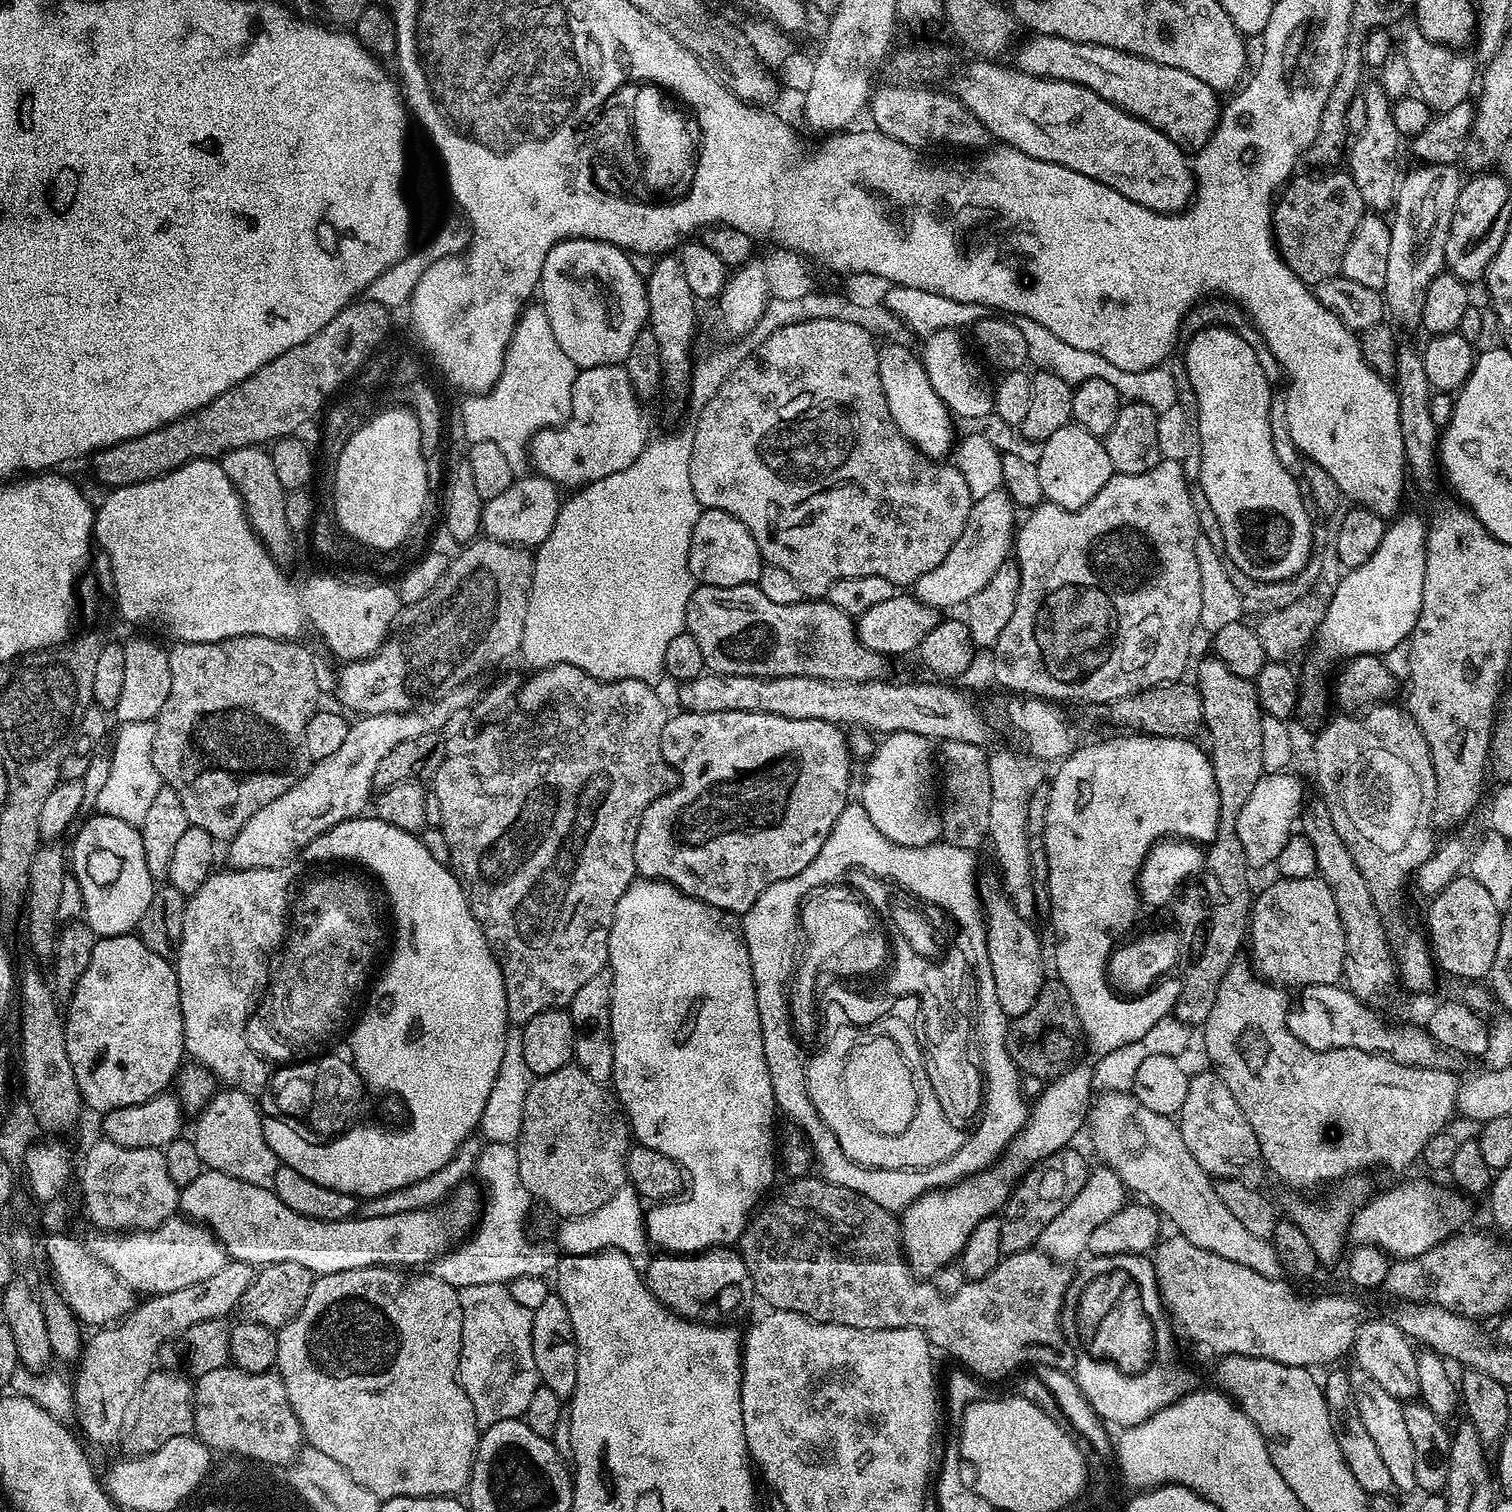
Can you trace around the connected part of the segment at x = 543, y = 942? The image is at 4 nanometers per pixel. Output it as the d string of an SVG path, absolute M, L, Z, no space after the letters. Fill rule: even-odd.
M551 664L549 668L537 668L531 675L532 677L525 684L523 681L519 685L514 697L516 709L501 724L492 724L489 728L482 729L481 732L472 732L469 736L456 736L453 740L449 739L447 741L442 766L438 766L438 770L430 780L430 783L432 783L430 784L430 791L438 796L439 809L442 810L440 828L446 838L446 842L450 846L450 858L452 859L450 867L456 873L456 879L459 880L460 885L464 888L464 896L468 899L468 909L472 911L474 918L480 924L482 934L486 938L490 950L495 954L498 966L502 970L506 1002L508 1003L508 1018L516 1026L522 1026L526 1022L530 1022L530 1018L534 1018L534 1014L542 1014L551 1008L567 1009L571 1005L574 994L578 994L578 989L589 978L594 978L594 974L598 974L601 970L608 967L608 939L610 938L616 907L622 898L622 894L626 894L626 890L638 876L636 863L634 862L634 842L638 838L638 826L642 822L642 814L646 810L646 806L650 806L650 802L654 802L658 797L671 792L678 783L676 771L670 767L662 754L662 730L666 730L666 722L670 712L669 709L664 709L664 704L660 701L660 696L655 692L655 687L652 684L647 684L641 680L595 680L593 676L587 676L585 672L569 664Z

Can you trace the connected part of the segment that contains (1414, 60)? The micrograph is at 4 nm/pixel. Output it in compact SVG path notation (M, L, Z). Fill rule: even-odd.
M1410 26L1402 36L1401 49L1408 62L1413 87L1420 99L1427 102L1428 107L1434 112L1449 112L1454 107L1467 103L1468 94L1476 80L1474 64L1461 51L1428 40L1419 28Z

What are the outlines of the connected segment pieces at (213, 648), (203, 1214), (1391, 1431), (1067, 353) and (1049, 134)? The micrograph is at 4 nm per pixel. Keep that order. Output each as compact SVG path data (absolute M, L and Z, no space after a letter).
M235 636L201 644L173 643L167 649L170 692L155 718L154 770L182 798L189 825L206 830L217 842L231 840L266 802L286 794L300 781L309 763L304 746L306 726L318 710L320 684L316 681L316 660L302 645L265 636Z
M206 1170L198 1174L190 1186L180 1189L178 1208L189 1221L210 1228L231 1259L253 1266L298 1262L298 1266L306 1266L306 1270L313 1274L381 1266L412 1270L417 1266L431 1265L449 1251L453 1243L452 1227L467 1233L477 1223L482 1211L482 1196L477 1187L475 1190L470 1184L461 1184L448 1197L448 1216L443 1216L440 1210L425 1210L382 1218L360 1216L347 1220L315 1220L294 1214L294 1210L278 1199L271 1188L251 1185L230 1174Z
M1356 1366L1353 1369L1348 1372L1348 1381L1352 1383L1354 1402L1358 1402L1358 1414L1361 1415L1362 1422L1370 1433L1370 1439L1373 1440L1374 1447L1378 1449L1378 1455L1382 1457L1388 1469L1392 1487L1397 1493L1415 1493L1417 1487L1414 1480L1414 1446L1402 1415L1404 1404L1392 1396L1390 1390L1378 1386L1378 1382L1374 1382L1374 1378L1370 1378L1370 1374L1365 1368Z
M1017 316L1014 323L1018 326L1018 330L1022 330L1022 338L1026 341L1028 351L1028 364L1031 367L1034 366L1033 369L1055 374L1056 377L1062 378L1062 382L1073 386L1090 382L1090 378L1102 378L1102 382L1107 382L1108 385L1114 386L1114 390L1118 390L1121 401L1145 404L1158 414L1165 408L1177 407L1176 383L1167 367L1161 366L1150 370L1121 370L1119 366L1114 366L1114 362L1106 362L1102 354L1093 354L1091 350L1077 350L1074 346L1069 346L1067 342L1062 342L1062 338L1046 330L1046 326L1034 322L1034 318Z
M978 58L974 63L968 65L964 74L957 80L956 88L954 87L954 94L956 98L963 102L967 108L975 114L975 117L982 122L983 126L989 132L993 139L1000 139L1001 143L1009 147L1016 148L1022 153L1030 154L1032 158L1038 161L1050 161L1055 164L1066 166L1070 170L1074 170L1078 174L1086 174L1086 178L1094 178L1098 182L1102 182L1106 186L1110 186L1114 190L1118 190L1118 194L1122 194L1126 198L1130 198L1130 202L1146 206L1155 212L1171 212L1173 214L1184 211L1185 208L1191 205L1196 194L1196 173L1193 165L1190 163L1187 153L1178 145L1168 138L1152 124L1148 124L1139 116L1132 116L1123 108L1116 104L1110 103L1106 99L1102 99L1100 95L1094 94L1088 87L1081 84L1066 82L1065 80L1050 80L1043 76L1027 75L1017 68L1006 68L996 64L998 62L991 62L986 58Z

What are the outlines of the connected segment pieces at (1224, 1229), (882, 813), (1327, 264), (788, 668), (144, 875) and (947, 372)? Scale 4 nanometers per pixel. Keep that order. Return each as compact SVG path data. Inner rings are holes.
M1107 1092L1101 1093L1095 1104L1093 1105L1092 1111L1088 1115L1088 1131L1090 1130L1090 1138L1092 1140L1092 1146L1101 1159L1099 1160L1105 1167L1108 1167L1116 1174L1118 1174L1120 1180L1129 1191L1136 1191L1147 1203L1151 1204L1160 1214L1168 1221L1168 1219L1177 1227L1177 1233L1181 1236L1186 1237L1194 1245L1200 1246L1203 1249L1210 1250L1211 1253L1219 1254L1222 1258L1227 1258L1232 1262L1238 1262L1239 1265L1246 1265L1252 1270L1262 1274L1263 1277L1270 1278L1271 1280L1281 1280L1285 1277L1286 1269L1284 1264L1281 1262L1280 1254L1273 1246L1272 1242L1262 1238L1255 1238L1254 1234L1250 1233L1250 1230L1246 1229L1246 1226L1242 1225L1237 1217L1230 1210L1226 1209L1226 1204L1222 1202L1221 1198L1218 1197L1216 1184L1213 1182L1208 1172L1202 1170L1202 1166L1198 1165L1198 1162L1194 1159L1194 1154L1191 1154L1190 1150L1186 1147L1186 1142L1182 1139L1181 1130L1179 1125L1169 1116L1156 1114L1154 1110L1149 1110L1146 1106L1138 1102L1131 1093L1125 1092Z
M889 732L867 757L864 785L858 803L870 814L870 822L898 846L921 848L937 843L942 836L938 807L938 764L932 761L933 741L913 732Z
M1324 170L1321 176L1293 175L1272 210L1272 235L1281 258L1302 283L1315 286L1340 275L1346 246L1366 209L1347 171Z
M702 584L692 589L684 622L702 650L705 665L722 676L813 676L837 682L865 682L885 675L885 657L862 646L856 637L853 617L820 598L805 598L794 606L782 606L770 602L756 584L729 588Z
M93 814L71 841L70 872L80 883L83 919L102 936L126 936L139 925L154 891L154 878L146 870L146 850L142 850L140 829L135 824Z
M943 328L923 341L924 372L930 378L930 386L934 386L934 394L942 398L942 402L953 417L964 420L980 420L983 416L991 417L993 389L984 381L978 365L972 361L973 353L964 349L961 333L954 328Z

